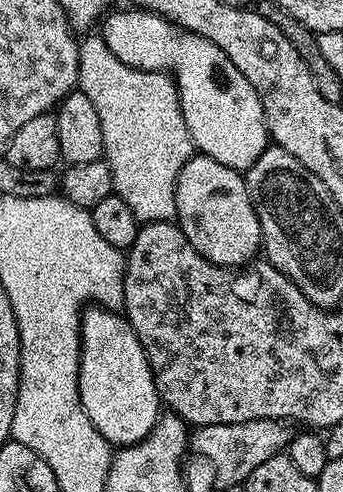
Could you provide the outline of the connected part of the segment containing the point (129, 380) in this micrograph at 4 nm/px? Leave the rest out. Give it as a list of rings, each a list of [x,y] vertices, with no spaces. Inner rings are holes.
[[[101,307],[81,310],[78,390],[80,403],[88,419],[92,419],[92,427],[96,427],[111,446],[134,445],[143,441],[158,422],[160,402],[148,355],[144,355],[144,347],[140,347],[136,331],[132,331],[121,312]]]

